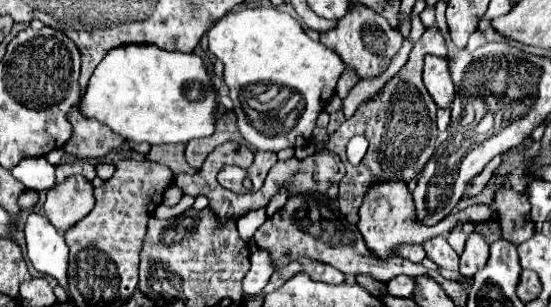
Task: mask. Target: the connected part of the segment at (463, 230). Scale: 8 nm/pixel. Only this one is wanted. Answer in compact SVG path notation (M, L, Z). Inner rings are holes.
M463 223L463 225L457 225L457 227L449 233L447 241L449 241L449 245L461 255L467 237L469 237L473 231L475 231L475 223Z

